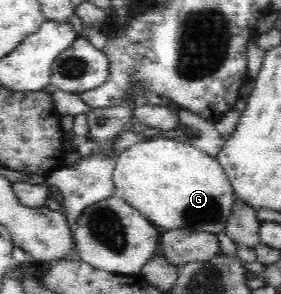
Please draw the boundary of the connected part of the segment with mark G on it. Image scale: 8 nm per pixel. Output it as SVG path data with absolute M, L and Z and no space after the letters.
M155 136L143 139L120 153L112 173L114 195L124 199L140 211L154 227L161 231L173 228L219 233L227 227L232 205L236 201L233 186L217 158L201 151L190 143L182 143L169 137Z

